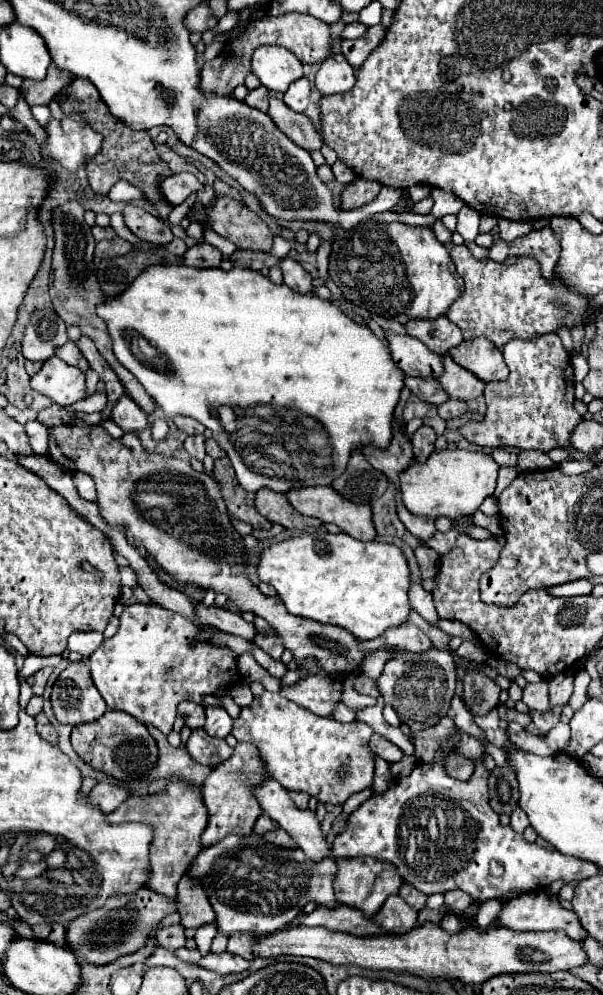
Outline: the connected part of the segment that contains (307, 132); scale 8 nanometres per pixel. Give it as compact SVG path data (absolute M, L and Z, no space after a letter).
M269 97L269 111L267 113L273 119L273 123L277 125L277 129L281 133L285 133L295 145L299 145L305 151L321 149L321 145L323 145L321 135L307 115L295 113L277 97Z

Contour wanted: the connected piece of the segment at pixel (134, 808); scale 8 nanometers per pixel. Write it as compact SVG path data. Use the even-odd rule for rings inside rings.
M175 777L169 781L167 789L159 795L143 795L143 797L129 797L117 811L105 815L105 821L111 825L123 821L141 821L153 827L153 841L149 845L151 855L151 869L147 873L147 885L167 897L177 895L177 883L181 875L187 871L191 861L199 855L199 835L207 827L207 809L201 799L201 791L197 787L187 785L185 781L177 781Z

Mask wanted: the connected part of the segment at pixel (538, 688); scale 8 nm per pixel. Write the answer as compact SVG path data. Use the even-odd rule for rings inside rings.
M547 681L539 683L527 683L523 687L523 703L535 711L547 711L549 709L549 685Z

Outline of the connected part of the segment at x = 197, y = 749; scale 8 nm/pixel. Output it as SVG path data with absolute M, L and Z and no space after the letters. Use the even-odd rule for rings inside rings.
M193 729L187 739L185 749L197 763L209 765L209 767L223 763L233 753L233 749L225 741L213 739L211 735L207 735L205 729Z

